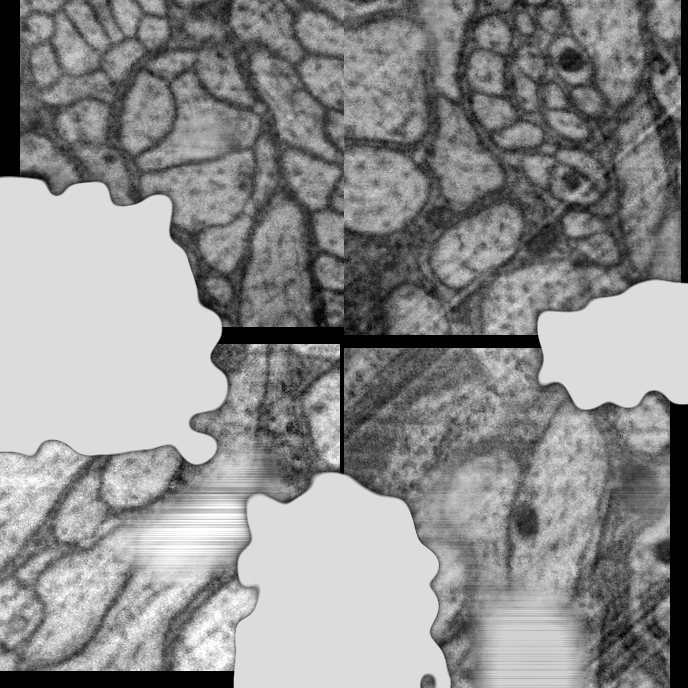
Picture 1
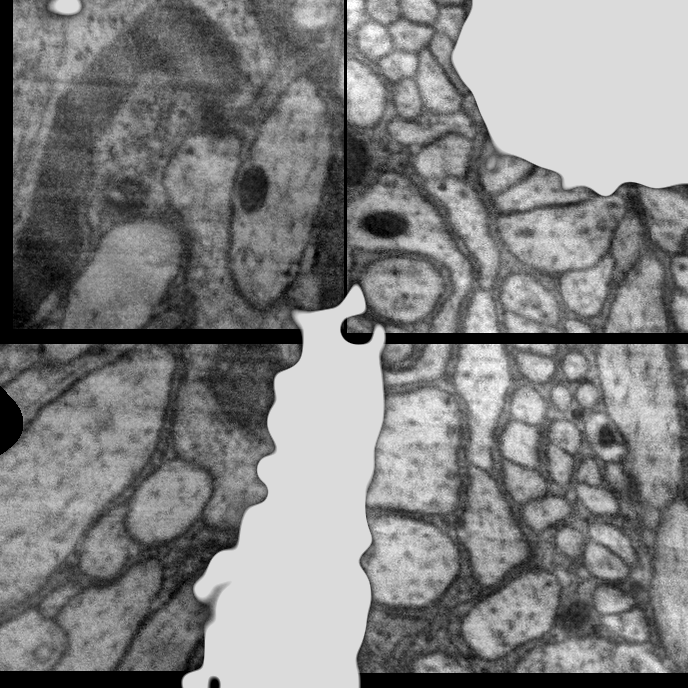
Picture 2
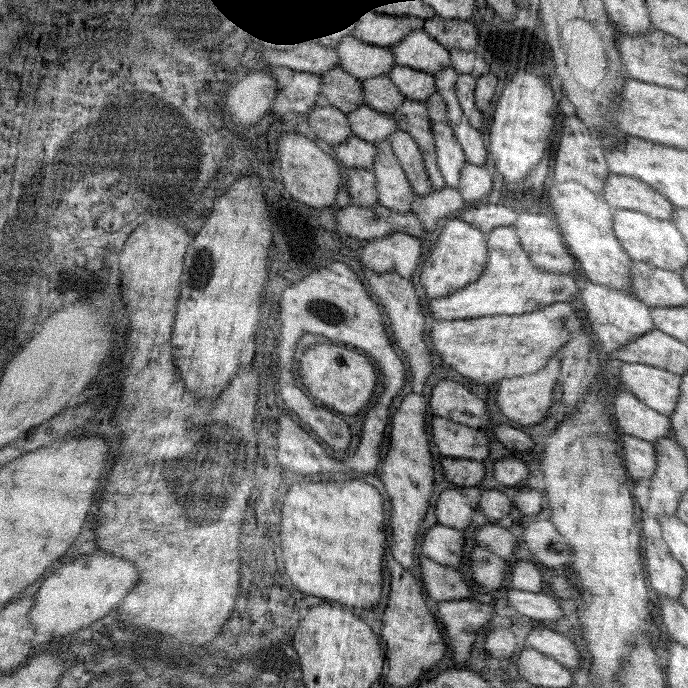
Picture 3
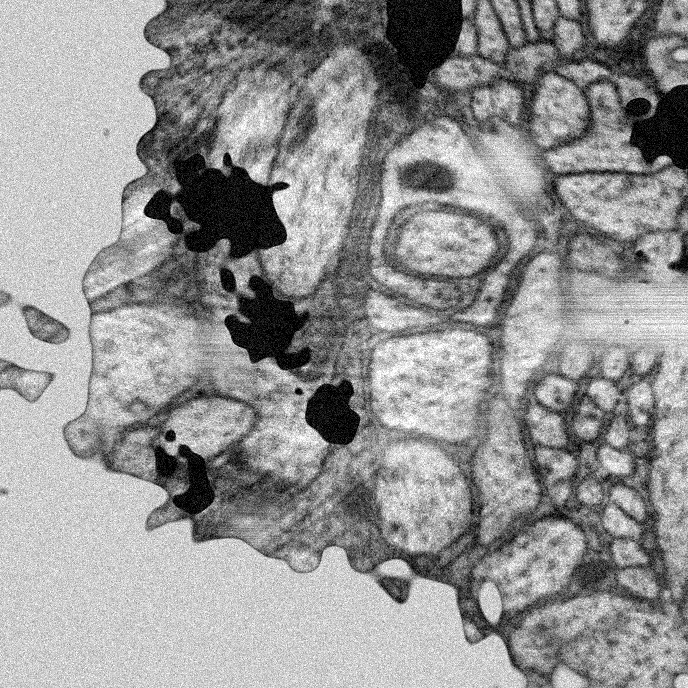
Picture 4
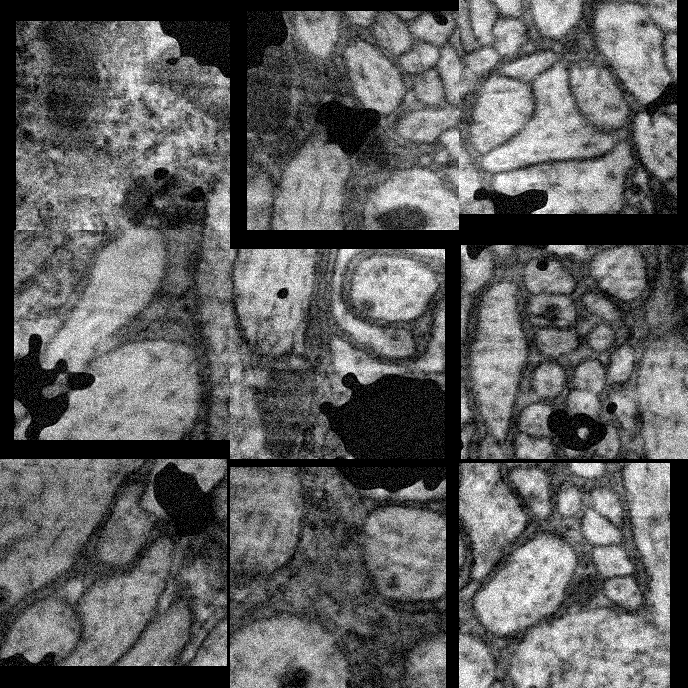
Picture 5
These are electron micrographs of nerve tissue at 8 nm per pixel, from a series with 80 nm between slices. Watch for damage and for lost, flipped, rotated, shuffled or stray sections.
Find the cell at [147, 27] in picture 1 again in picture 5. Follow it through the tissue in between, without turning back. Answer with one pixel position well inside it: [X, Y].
[509, 37]

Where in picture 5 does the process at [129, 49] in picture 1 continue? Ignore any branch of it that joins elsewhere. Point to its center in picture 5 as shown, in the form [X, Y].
[459, 77]

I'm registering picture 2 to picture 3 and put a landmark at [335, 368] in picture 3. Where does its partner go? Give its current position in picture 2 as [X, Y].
[389, 280]

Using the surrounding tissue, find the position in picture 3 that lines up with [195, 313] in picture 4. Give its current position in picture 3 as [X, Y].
[90, 451]

